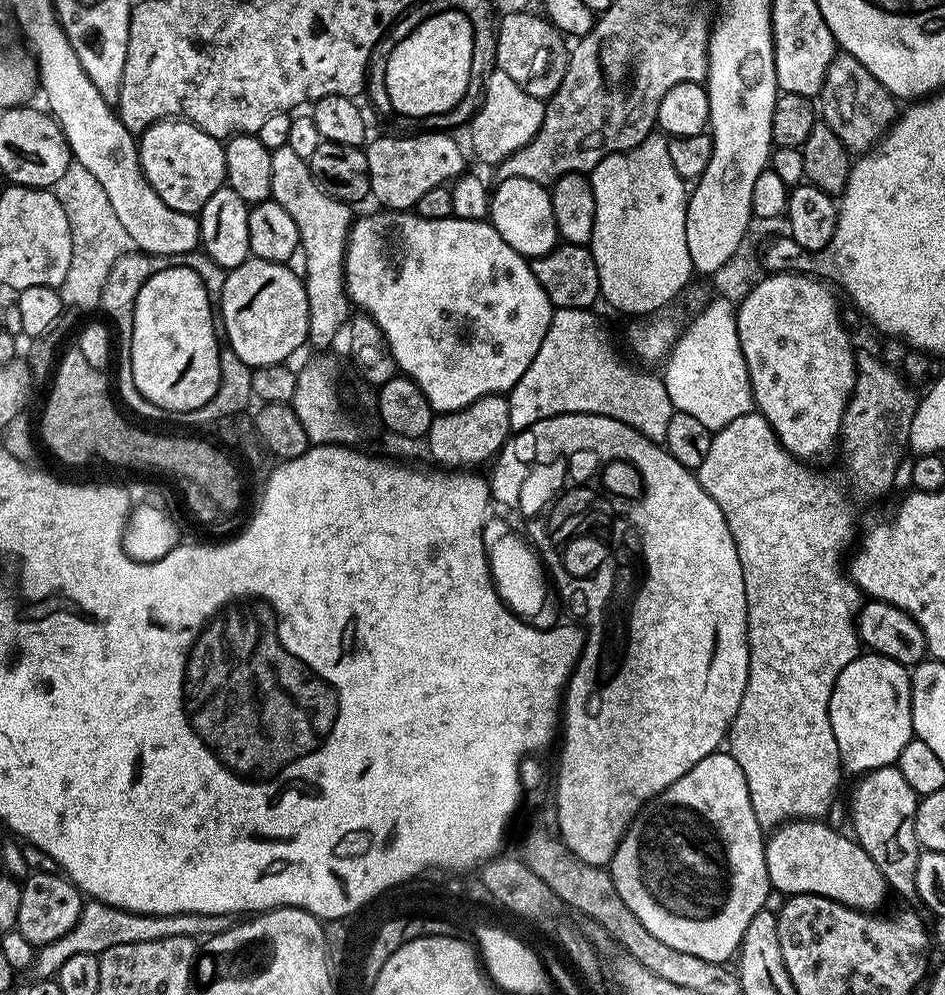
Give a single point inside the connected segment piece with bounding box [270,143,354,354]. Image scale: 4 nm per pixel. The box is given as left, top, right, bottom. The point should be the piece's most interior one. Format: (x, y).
(324, 223)

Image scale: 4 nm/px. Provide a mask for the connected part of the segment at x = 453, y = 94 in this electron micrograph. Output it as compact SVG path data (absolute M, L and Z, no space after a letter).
M441 10L425 18L412 32L394 46L386 62L386 92L390 96L392 111L401 118L434 116L450 111L463 95L470 82L471 54L474 49L471 22L461 11Z

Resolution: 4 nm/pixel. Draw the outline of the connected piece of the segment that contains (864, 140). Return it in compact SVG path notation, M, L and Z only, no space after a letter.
M845 52L839 53L832 60L818 104L823 123L830 126L848 152L854 156L871 151L895 123L900 112L896 98L874 78L862 62Z

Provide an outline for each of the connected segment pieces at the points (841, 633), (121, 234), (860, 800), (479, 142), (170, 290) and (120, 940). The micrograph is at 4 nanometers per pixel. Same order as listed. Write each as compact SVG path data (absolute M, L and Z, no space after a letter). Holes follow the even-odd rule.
M753 411L745 416L734 418L730 426L720 429L713 435L710 442L710 454L706 454L706 462L695 469L694 475L700 485L718 502L726 522L730 526L730 534L734 538L734 546L738 550L738 562L742 562L742 578L746 582L746 610L748 611L748 677L746 678L746 694L742 694L742 706L738 706L738 714L726 737L727 751L732 753L734 762L742 766L742 774L746 778L746 786L750 794L750 806L754 806L754 818L758 818L761 828L775 830L790 820L814 820L827 817L832 808L832 799L836 796L836 787L840 784L842 765L838 754L838 742L834 742L834 730L830 726L830 694L834 690L834 682L850 666L850 662L861 655L860 635L856 633L856 613L862 603L862 593L851 578L846 575L846 568L840 565L840 559L853 547L856 536L856 516L852 513L852 504L844 497L844 492L828 476L815 472L812 466L801 462L789 454L780 445L775 430L766 422L759 412Z
M75 162L69 164L66 174L58 178L54 191L58 202L62 202L62 210L66 210L72 231L70 270L66 270L66 278L59 286L60 297L68 310L77 308L80 312L88 312L91 308L99 309L112 267L130 252L132 239L114 215L106 190L102 190L98 178L93 178L86 166Z
M895 766L873 768L863 777L852 796L852 828L856 843L874 858L889 889L900 896L915 897L916 867L921 846L914 830L918 797ZM856 831L856 832L855 832Z
M492 71L484 82L484 97L480 108L470 121L472 148L477 158L484 164L495 166L510 154L522 150L522 146L529 144L542 126L544 105L545 101L526 94L526 90L522 90L522 86L518 86L510 74Z
M189 268L162 269L154 271L134 293L130 362L136 387L154 406L160 406L167 412L176 410L178 406L186 411L198 410L210 402L218 390L219 354L222 347L221 341L215 338L212 321L214 305L210 302L206 286L202 286L202 278L198 278L198 274Z
M89 899L80 909L78 922L74 922L74 926L62 934L62 938L35 949L30 972L36 978L52 978L58 970L62 970L62 965L68 959L74 958L74 954L99 956L101 952L110 950L110 946L126 946L130 942L158 942L162 938L190 938L203 942L209 936L222 934L233 923L232 916L214 914L138 914Z

